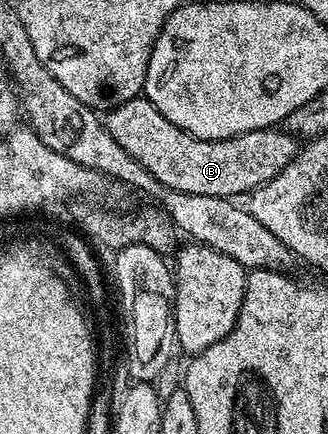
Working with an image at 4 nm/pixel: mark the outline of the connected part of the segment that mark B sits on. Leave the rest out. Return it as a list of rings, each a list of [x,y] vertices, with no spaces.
[[[274,126],[263,130],[251,130],[247,134],[232,136],[226,140],[207,140],[207,146],[217,146],[217,150],[161,150],[157,152],[157,144],[153,144],[153,152],[132,152],[131,158],[139,162],[152,174],[156,180],[163,182],[163,186],[169,186],[172,190],[182,191],[183,194],[222,196],[226,198],[244,197],[252,193],[253,189],[271,182],[283,166],[287,166],[297,157],[299,151],[298,137],[290,136],[280,127]]]

